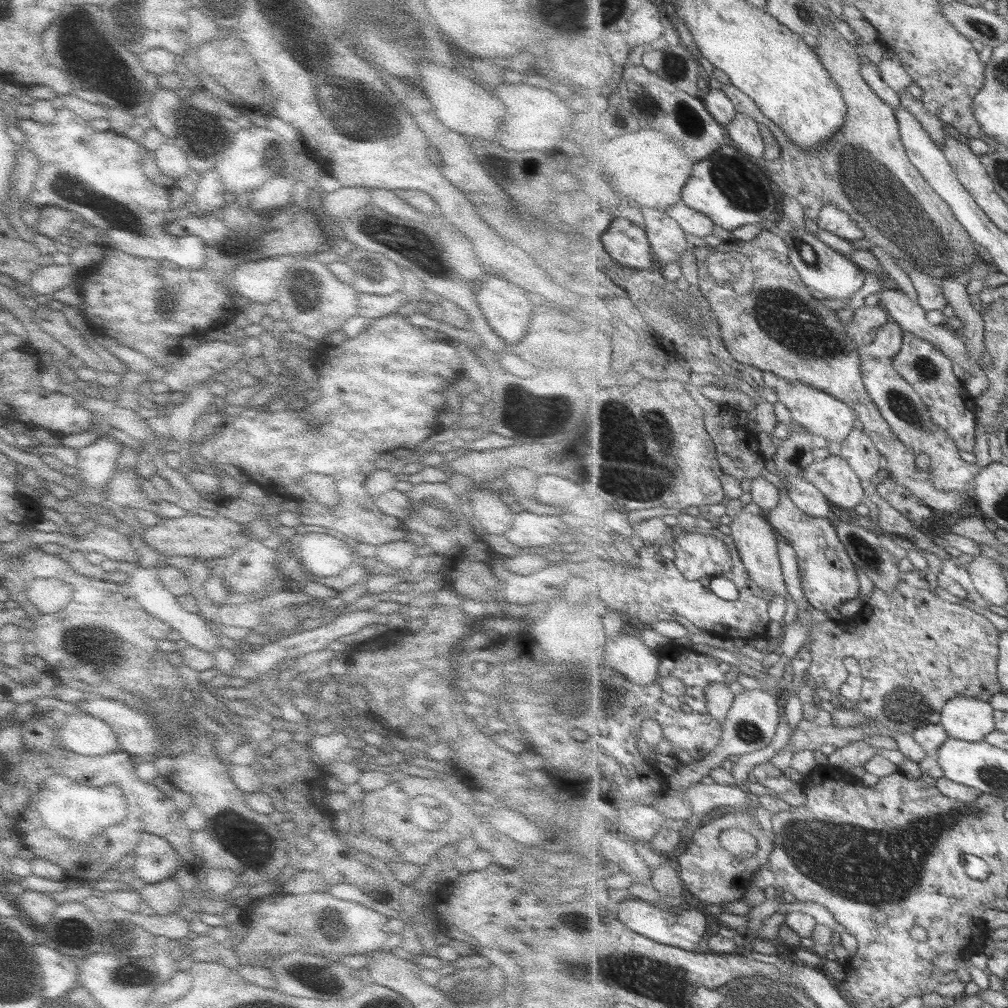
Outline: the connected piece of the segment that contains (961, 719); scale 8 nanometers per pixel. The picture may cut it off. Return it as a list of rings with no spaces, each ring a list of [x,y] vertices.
[[[954,698],[944,708],[942,724],[952,738],[984,741],[997,729],[996,710],[990,702],[974,698]]]

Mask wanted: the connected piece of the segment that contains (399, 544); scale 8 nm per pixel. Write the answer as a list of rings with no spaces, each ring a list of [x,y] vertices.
[[[396,540],[396,542],[386,542],[377,547],[377,562],[383,562],[388,568],[394,571],[404,571],[412,564],[412,560],[421,553],[420,548],[416,548],[419,540]]]

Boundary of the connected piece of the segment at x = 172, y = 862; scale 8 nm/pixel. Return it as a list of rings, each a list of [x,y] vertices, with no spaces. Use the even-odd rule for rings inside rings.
[[[140,833],[134,853],[136,879],[148,885],[173,877],[183,864],[176,849],[157,834]]]

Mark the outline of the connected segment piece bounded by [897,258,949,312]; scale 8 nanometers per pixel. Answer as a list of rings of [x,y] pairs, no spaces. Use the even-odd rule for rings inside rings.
[[[897,259],[898,263],[910,274],[915,288],[919,293],[919,303],[930,312],[932,310],[944,310],[949,305],[942,287],[935,284],[935,279],[919,270],[920,266],[908,262],[908,260]]]

